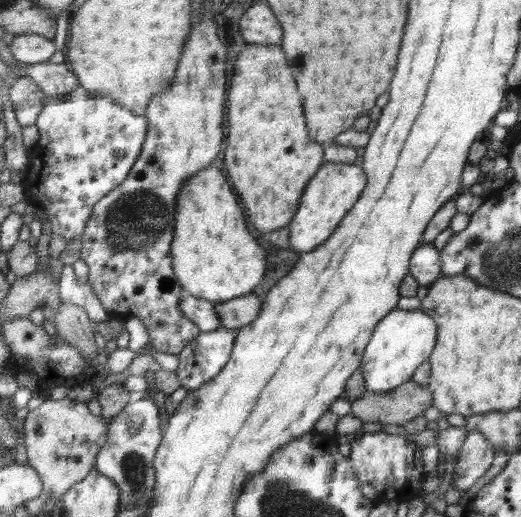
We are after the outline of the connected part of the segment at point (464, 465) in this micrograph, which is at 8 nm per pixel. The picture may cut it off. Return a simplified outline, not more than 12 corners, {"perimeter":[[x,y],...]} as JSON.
{"perimeter":[[467,432],[453,469],[456,488],[470,489],[498,450]]}

